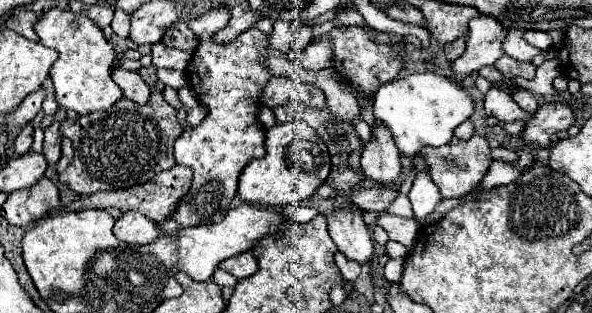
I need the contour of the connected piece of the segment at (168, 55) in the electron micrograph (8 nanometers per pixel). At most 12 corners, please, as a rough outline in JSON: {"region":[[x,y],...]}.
{"region":[[154,45],[154,65],[184,71],[190,53]]}

